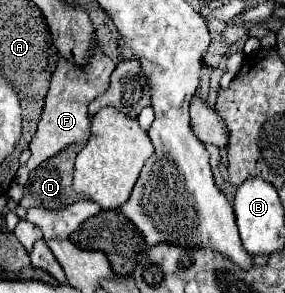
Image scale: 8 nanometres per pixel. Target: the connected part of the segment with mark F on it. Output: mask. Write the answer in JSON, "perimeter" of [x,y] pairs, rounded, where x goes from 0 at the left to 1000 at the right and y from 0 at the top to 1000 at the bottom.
{"perimeter":[[[340,143],[319,157],[312,198],[284,225],[256,218],[228,198],[200,205],[200,232],[186,246],[172,314],[158,328],[158,362],[151,362],[151,389],[144,389],[144,410],[137,410],[137,437],[130,437],[130,457],[123,457],[109,498],[102,498],[109,539],[60,587],[67,635],[88,635],[102,587],[123,580],[172,532],[193,532],[207,512],[235,505],[256,485],[284,485],[284,478],[312,471],[305,362],[312,362],[319,341],[333,341],[340,328],[354,328],[382,300],[382,259],[389,259],[396,232],[404,232],[404,212],[361,177],[361,164]]]}

